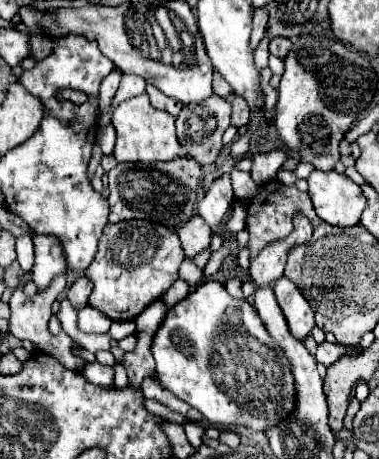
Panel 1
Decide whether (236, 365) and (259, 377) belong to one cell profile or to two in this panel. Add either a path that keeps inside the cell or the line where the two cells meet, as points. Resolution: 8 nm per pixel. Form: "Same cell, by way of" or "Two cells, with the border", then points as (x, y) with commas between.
Same cell, by way of (250, 370), (256, 380)

